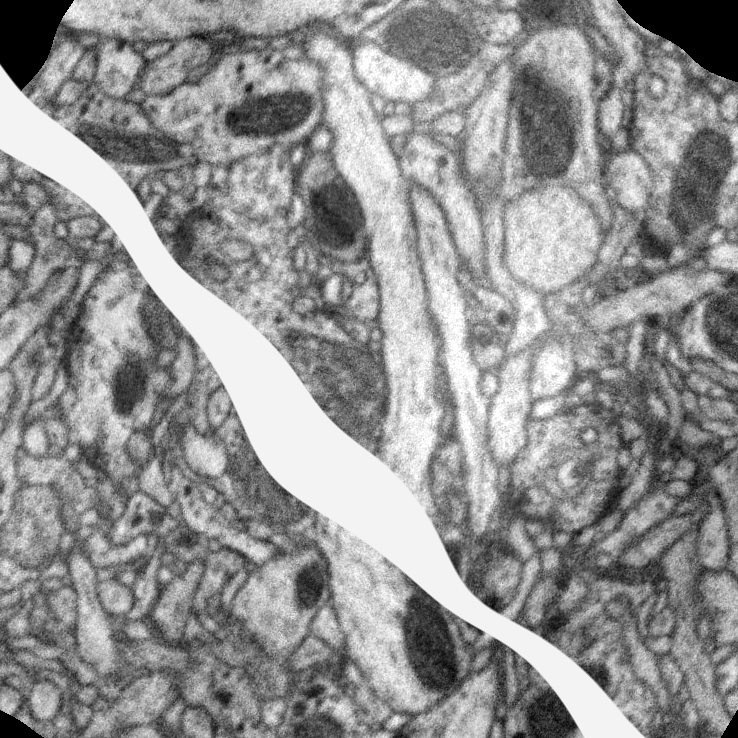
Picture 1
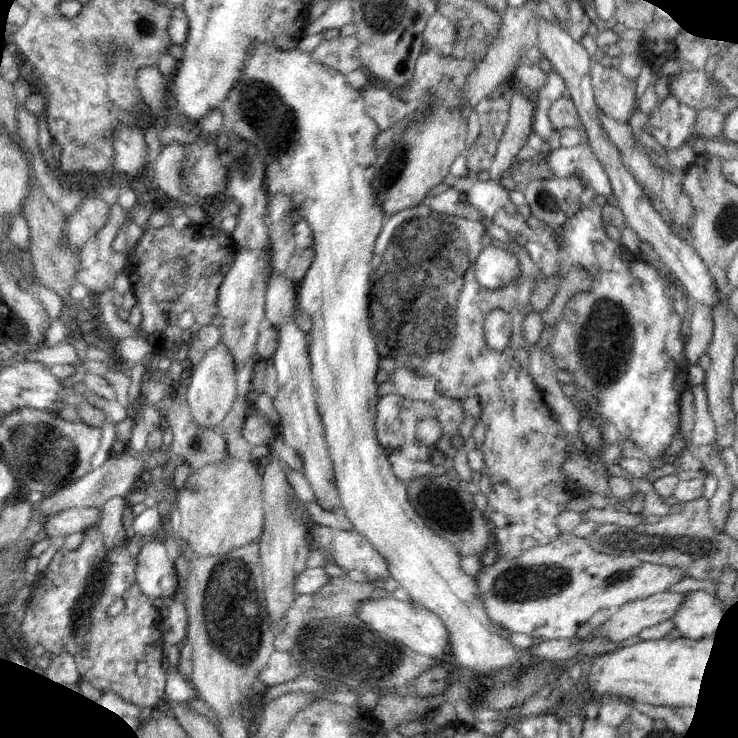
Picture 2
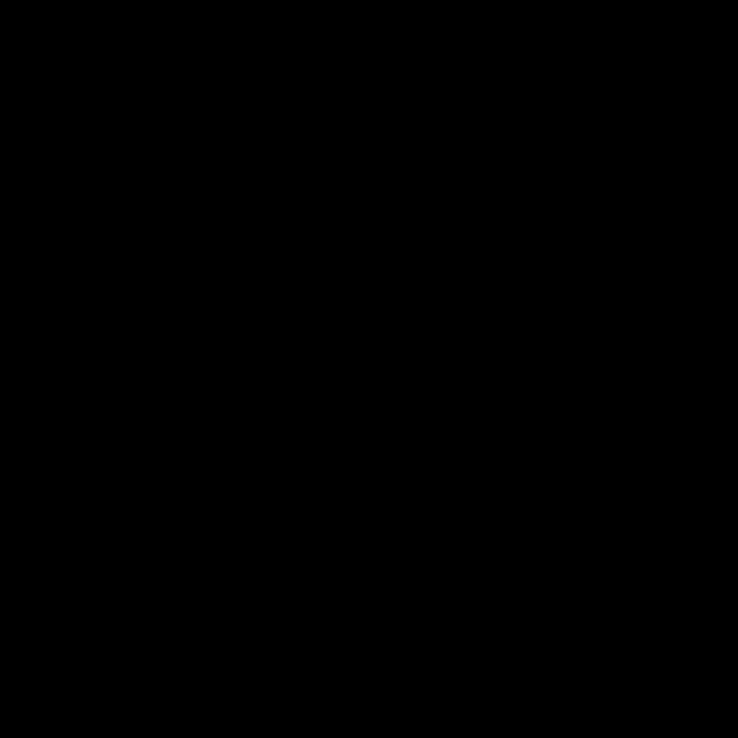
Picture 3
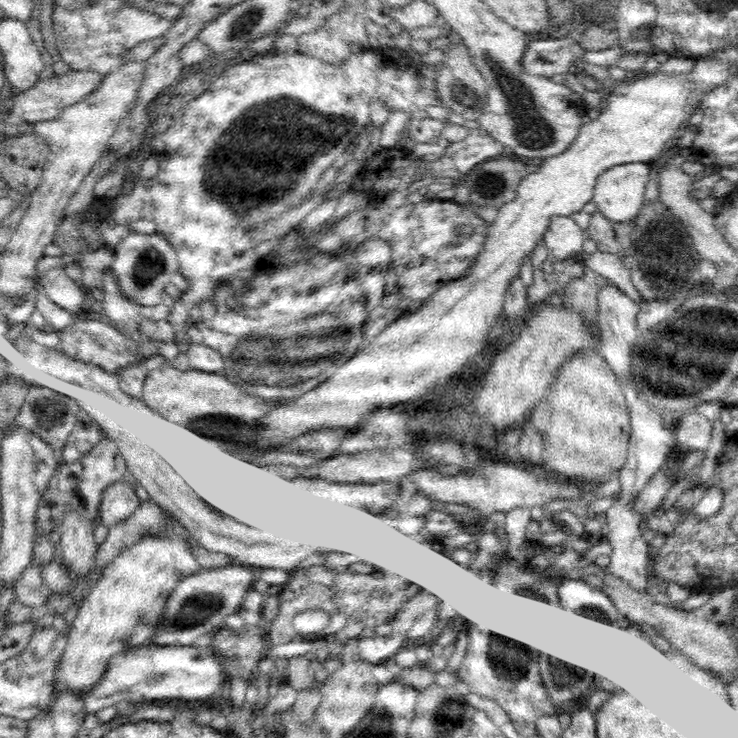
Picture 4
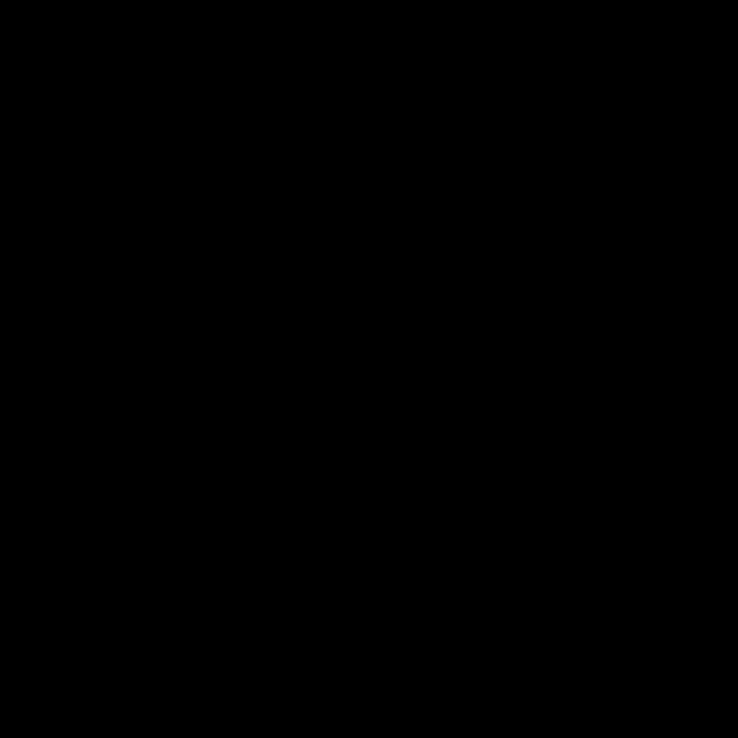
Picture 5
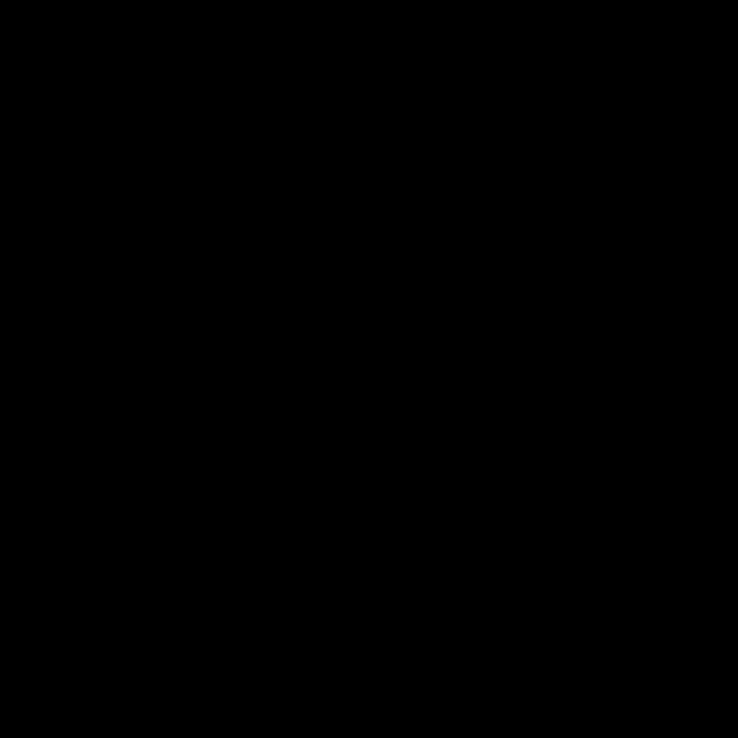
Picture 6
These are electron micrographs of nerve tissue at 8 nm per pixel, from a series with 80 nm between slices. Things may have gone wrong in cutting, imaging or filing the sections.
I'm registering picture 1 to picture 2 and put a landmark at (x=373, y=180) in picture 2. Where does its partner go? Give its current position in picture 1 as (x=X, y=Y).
(x=330, y=565)

